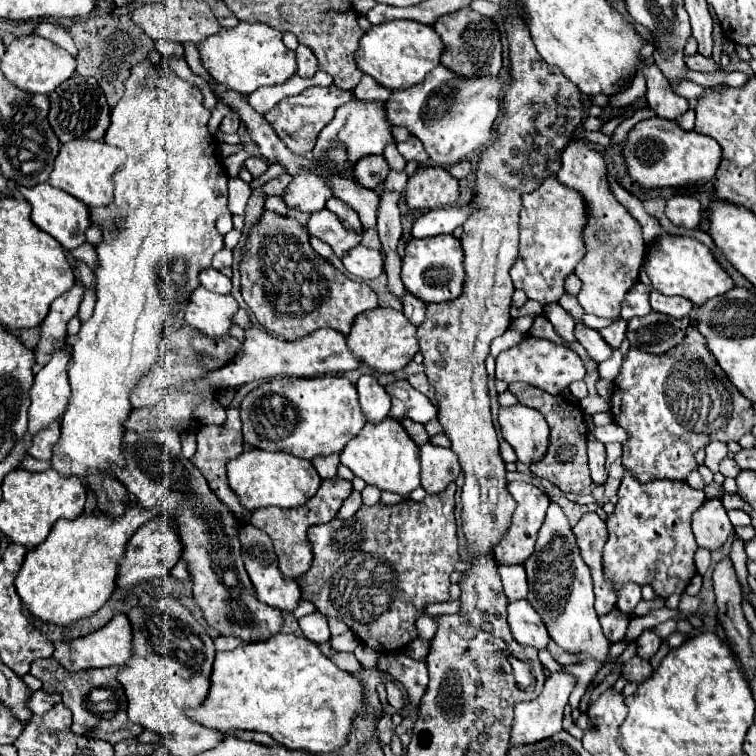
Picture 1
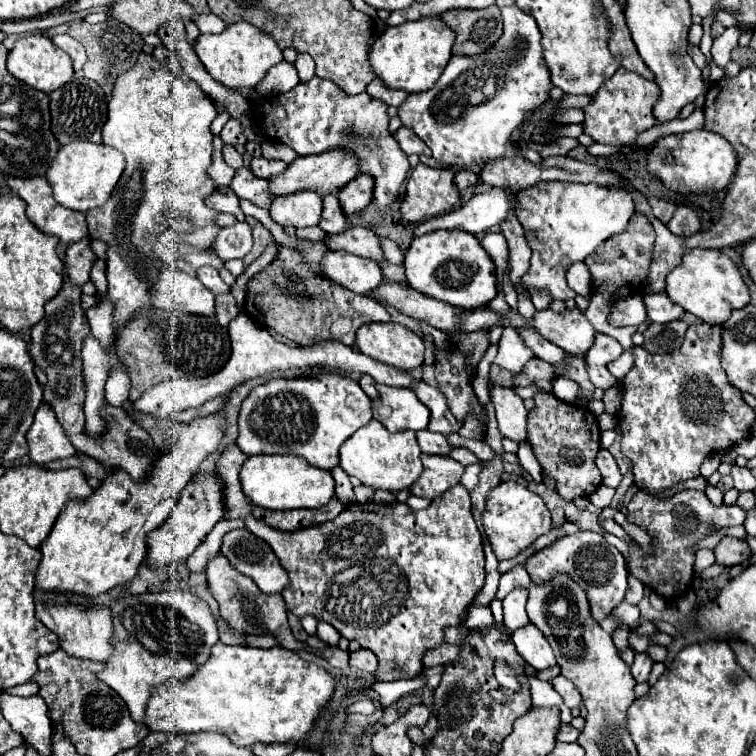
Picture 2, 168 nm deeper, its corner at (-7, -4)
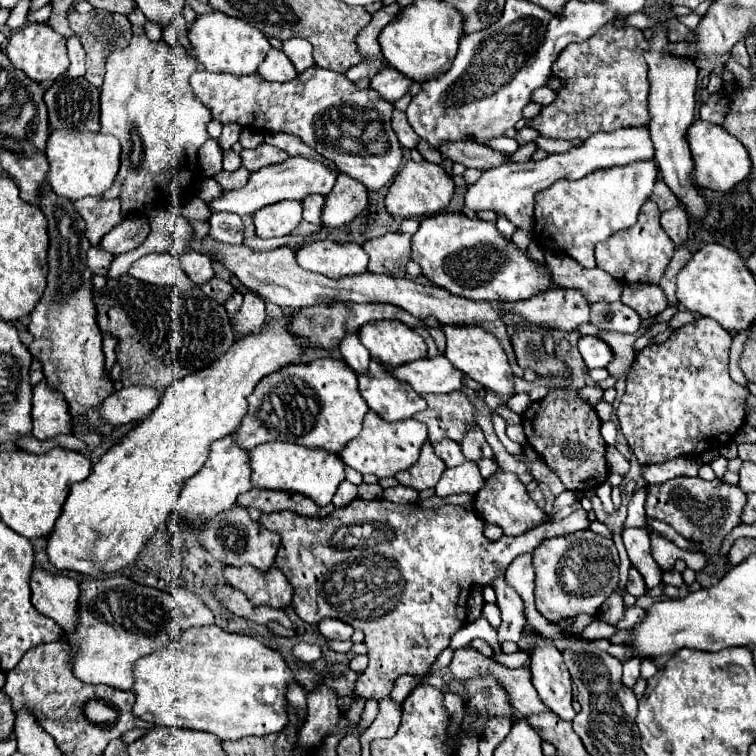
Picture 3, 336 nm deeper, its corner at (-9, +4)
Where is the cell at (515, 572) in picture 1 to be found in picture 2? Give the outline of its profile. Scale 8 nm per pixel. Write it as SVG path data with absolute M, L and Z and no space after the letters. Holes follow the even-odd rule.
M515 588L503 600L503 622L511 632L517 628L523 628L529 622L527 612L525 612L527 596L529 592L525 588Z

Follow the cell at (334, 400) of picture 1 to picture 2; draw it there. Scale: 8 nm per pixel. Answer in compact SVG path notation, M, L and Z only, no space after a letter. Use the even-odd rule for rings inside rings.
M323 372L315 378L275 378L261 386L255 386L243 400L239 412L239 436L237 446L247 454L293 454L305 458L311 466L331 470L339 464L339 448L351 438L361 426L373 418L373 408L369 396L361 386L341 374Z

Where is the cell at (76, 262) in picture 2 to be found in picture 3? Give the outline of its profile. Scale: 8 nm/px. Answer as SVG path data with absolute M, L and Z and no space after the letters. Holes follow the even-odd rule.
M91 196L77 200L75 208L87 224L85 236L89 238L91 244L99 244L101 238L123 220L119 200L105 200L101 196Z

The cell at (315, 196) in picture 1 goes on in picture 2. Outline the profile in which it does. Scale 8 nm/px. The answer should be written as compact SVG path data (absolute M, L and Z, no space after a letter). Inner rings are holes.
M301 190L273 200L271 218L281 226L317 226L323 212L323 200L317 192Z

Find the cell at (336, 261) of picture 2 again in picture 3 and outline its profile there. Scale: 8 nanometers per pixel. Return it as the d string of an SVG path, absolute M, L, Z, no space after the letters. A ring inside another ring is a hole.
M315 240L303 244L295 252L295 260L303 270L323 274L327 278L343 278L367 272L369 256L359 244L337 244L331 240Z

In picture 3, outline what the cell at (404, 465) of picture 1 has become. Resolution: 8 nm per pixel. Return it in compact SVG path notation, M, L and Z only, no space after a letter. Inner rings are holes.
M367 412L363 420L363 430L357 438L353 438L341 452L341 460L351 466L353 470L361 474L375 474L377 478L395 476L401 470L411 468L415 460L419 458L419 450L427 440L427 428L423 422L417 422L415 418L399 420L399 422L387 422L375 412Z

